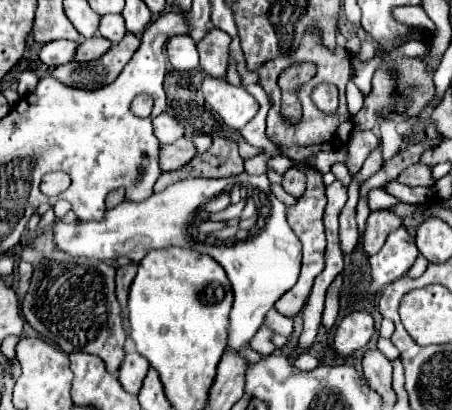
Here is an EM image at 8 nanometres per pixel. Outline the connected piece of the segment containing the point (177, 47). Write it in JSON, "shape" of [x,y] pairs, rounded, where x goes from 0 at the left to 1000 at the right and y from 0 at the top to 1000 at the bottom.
{"shape":[[[381,88],[367,102],[367,127],[385,171],[416,176],[416,171],[438,166],[434,102],[420,88]]]}

